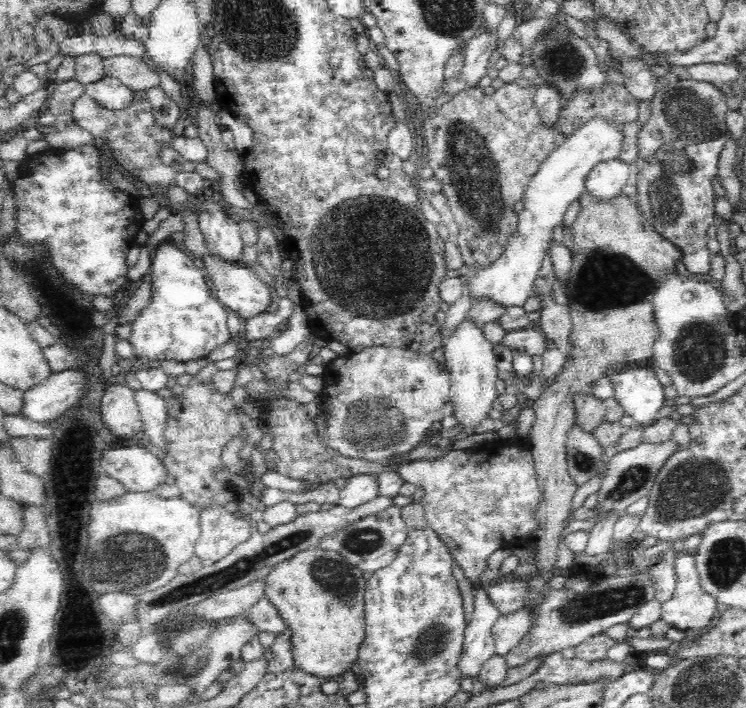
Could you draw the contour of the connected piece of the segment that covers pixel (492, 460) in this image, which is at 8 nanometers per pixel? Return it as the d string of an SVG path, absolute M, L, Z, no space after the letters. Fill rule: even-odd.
M527 440L516 446L502 446L502 443L490 445L486 452L471 449L450 450L435 459L419 459L398 463L395 474L403 482L424 488L424 496L419 503L424 507L428 527L438 533L440 539L448 545L454 562L474 583L480 583L479 576L487 568L486 560L498 548L513 549L528 542L531 530L537 525L533 512L541 497L537 485L537 472L533 454L527 447Z

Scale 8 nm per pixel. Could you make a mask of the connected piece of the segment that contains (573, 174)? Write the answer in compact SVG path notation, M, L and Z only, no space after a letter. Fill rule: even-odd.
M594 115L566 136L566 140L548 154L540 169L531 179L527 192L521 202L523 209L519 212L518 230L508 242L508 246L500 258L488 268L479 269L474 274L468 274L464 280L468 286L470 302L493 302L497 306L522 307L530 296L536 281L536 273L542 266L545 252L554 243L553 228L563 223L563 215L584 194L584 183L588 174L599 164L619 159L624 144L624 134L621 126L600 115Z

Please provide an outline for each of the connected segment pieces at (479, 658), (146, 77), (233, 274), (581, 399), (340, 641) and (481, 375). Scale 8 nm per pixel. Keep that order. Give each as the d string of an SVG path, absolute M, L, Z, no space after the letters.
M484 588L475 593L474 614L464 630L462 656L458 660L458 671L462 678L476 678L483 665L496 654L495 639L492 633L500 612L486 594Z
M112 56L104 58L102 64L106 76L118 79L136 93L158 87L162 82L160 74L152 70L140 57Z
M204 253L201 256L203 271L206 271L208 278L212 280L216 288L216 296L228 310L233 310L241 320L252 318L261 312L268 310L271 304L271 296L268 286L257 276L257 273L251 271L243 261L226 260L216 253Z
M583 392L574 393L571 403L574 409L574 421L577 426L586 432L593 432L593 430L605 422L605 406L602 400L590 394L585 396Z
M312 547L269 566L264 594L292 633L292 655L298 668L335 678L350 671L365 638L363 572L336 549Z
M461 322L456 332L444 344L445 368L449 374L449 392L454 418L465 437L478 434L480 424L489 418L494 400L498 398L496 380L498 369L495 363L493 346L484 338L481 328L476 328L469 322Z

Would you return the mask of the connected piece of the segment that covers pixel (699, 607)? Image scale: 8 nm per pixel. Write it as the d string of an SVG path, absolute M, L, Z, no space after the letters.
M688 552L679 553L673 564L675 574L675 591L672 598L662 603L660 619L668 624L668 627L679 628L681 631L693 635L707 628L709 622L717 612L717 600L708 596L699 585L699 574L695 565L694 554Z

